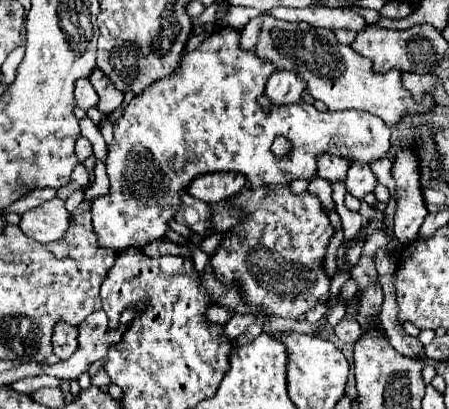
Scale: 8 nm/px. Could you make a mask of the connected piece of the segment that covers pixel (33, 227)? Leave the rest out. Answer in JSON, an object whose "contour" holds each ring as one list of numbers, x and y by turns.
{"contour":[[54,198,22,214,20,228,26,236,46,244,46,242,60,240,68,228,68,222,70,222,70,214,64,208,64,202,60,198]]}

